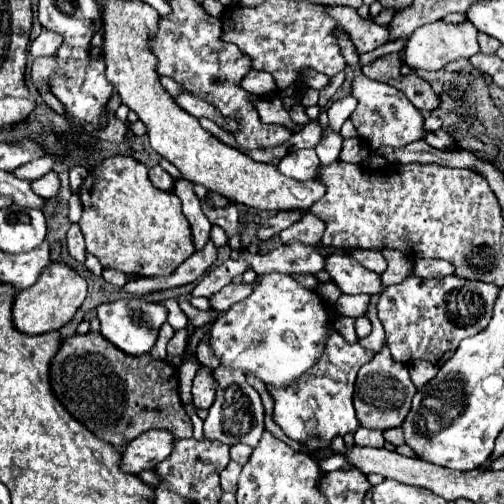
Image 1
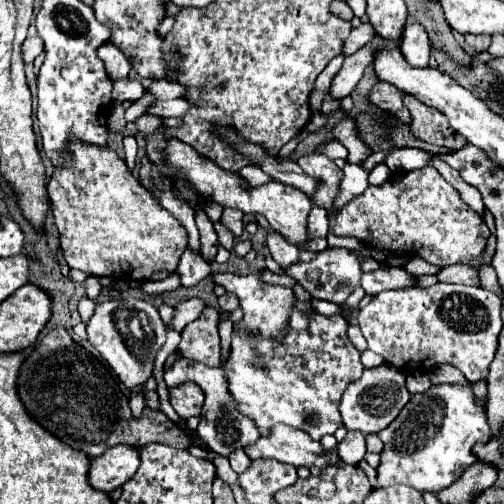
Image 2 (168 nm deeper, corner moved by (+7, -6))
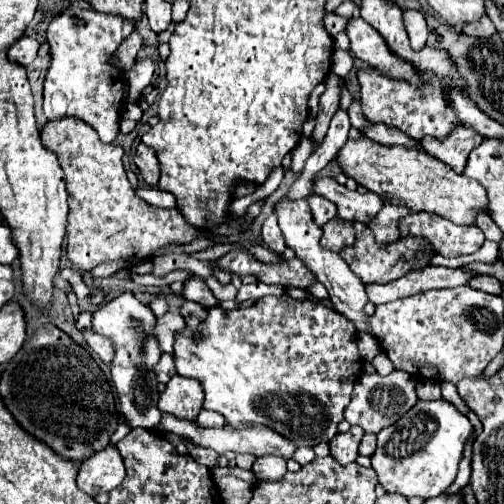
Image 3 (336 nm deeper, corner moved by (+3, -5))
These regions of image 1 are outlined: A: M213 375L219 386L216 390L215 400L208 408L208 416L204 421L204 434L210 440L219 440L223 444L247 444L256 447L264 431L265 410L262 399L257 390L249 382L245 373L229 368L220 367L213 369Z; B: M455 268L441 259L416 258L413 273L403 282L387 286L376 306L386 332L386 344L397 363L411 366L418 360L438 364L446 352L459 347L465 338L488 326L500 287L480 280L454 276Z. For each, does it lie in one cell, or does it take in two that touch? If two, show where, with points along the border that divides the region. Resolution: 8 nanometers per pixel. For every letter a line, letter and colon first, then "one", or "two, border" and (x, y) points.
A: one
B: two, border (412, 275), (420, 278), (453, 275)

